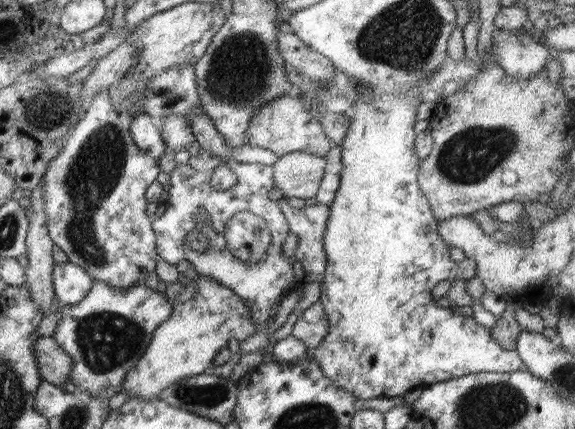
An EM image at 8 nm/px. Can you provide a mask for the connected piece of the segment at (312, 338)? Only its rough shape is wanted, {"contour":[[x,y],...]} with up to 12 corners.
{"contour":[[319,301],[305,309],[292,338],[319,347],[330,332]]}

